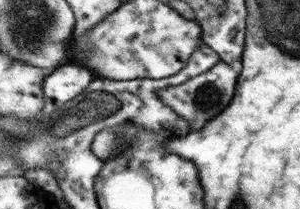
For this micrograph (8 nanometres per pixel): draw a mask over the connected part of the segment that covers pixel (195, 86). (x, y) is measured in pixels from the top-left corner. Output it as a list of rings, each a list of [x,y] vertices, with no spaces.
[[[219,61],[209,71],[181,83],[181,85],[159,89],[157,96],[159,96],[159,100],[163,102],[163,105],[166,105],[167,110],[171,110],[189,120],[191,129],[199,130],[210,119],[214,119],[215,116],[230,105],[235,95],[239,74],[239,65]]]

